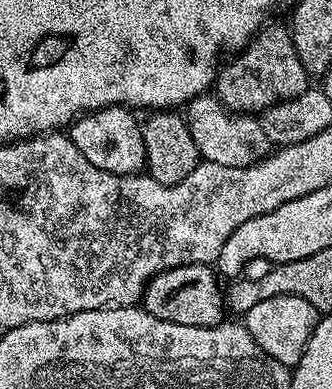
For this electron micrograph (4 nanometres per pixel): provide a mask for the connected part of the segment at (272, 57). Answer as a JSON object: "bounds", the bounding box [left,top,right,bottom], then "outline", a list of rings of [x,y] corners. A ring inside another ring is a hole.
{"bounds":[216,23,312,114],"outline":[[[273,23],[263,24],[246,47],[241,52],[233,53],[218,69],[216,95],[222,105],[232,112],[260,114],[265,108],[296,98],[311,87],[312,77],[304,70],[300,54],[296,54],[289,27],[285,23]]]}

